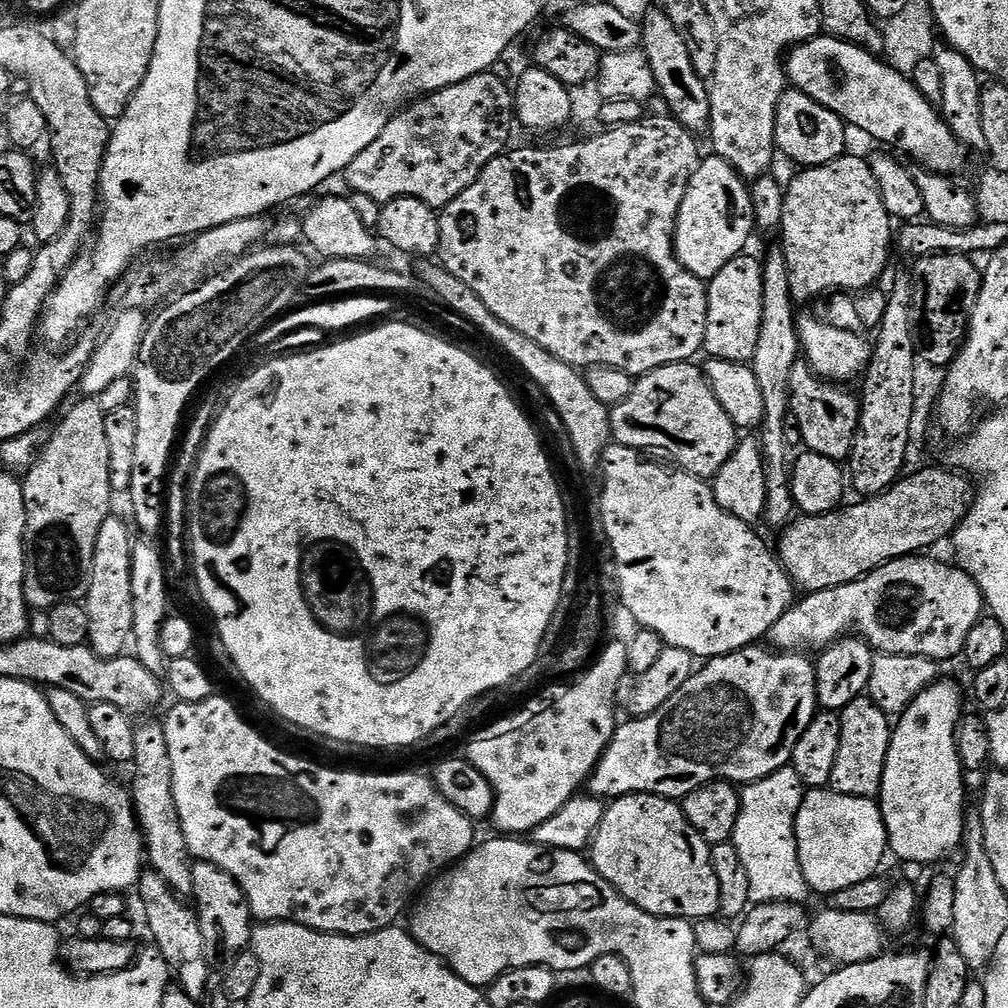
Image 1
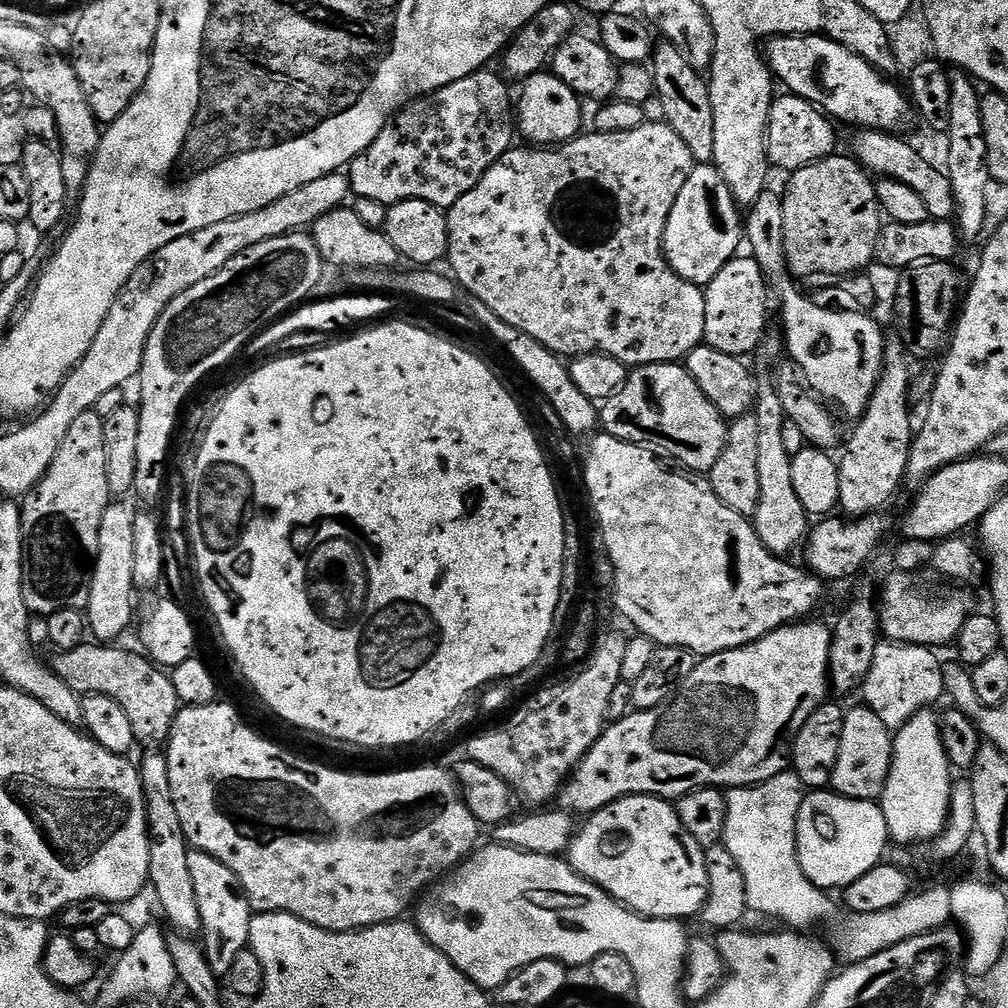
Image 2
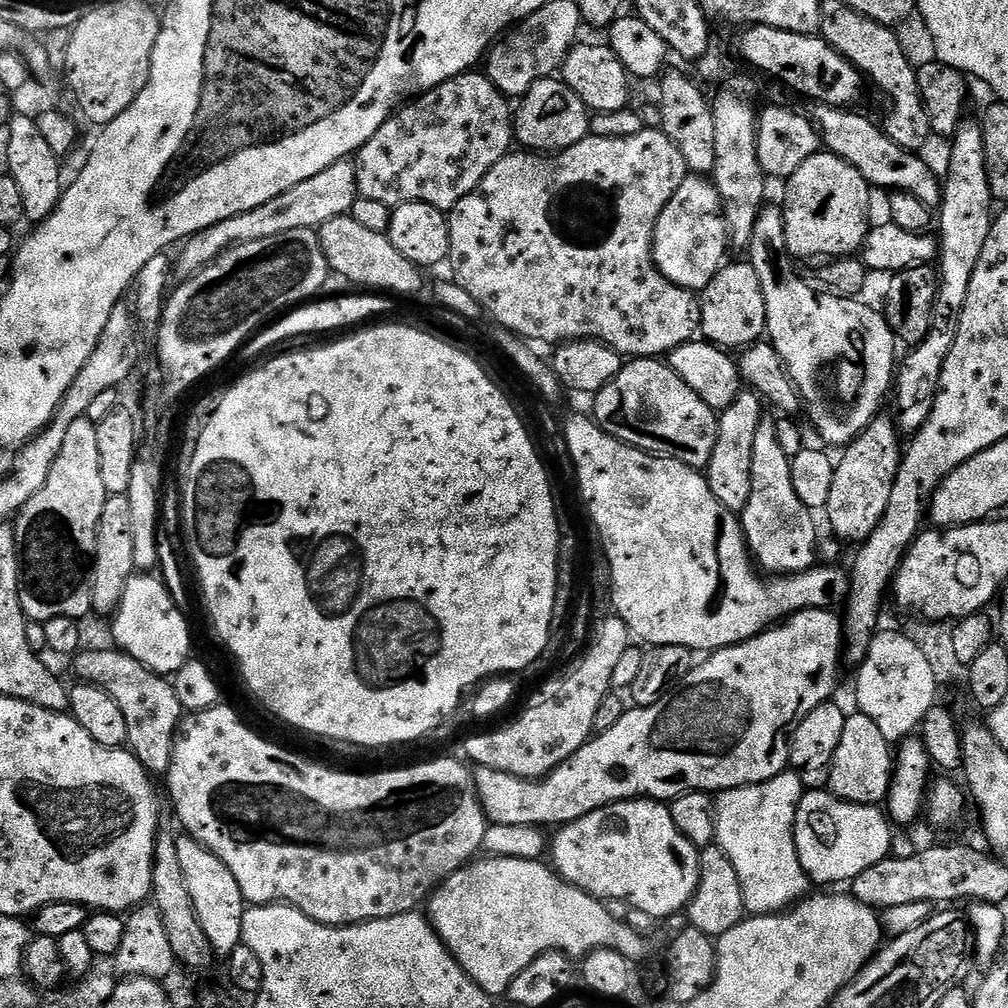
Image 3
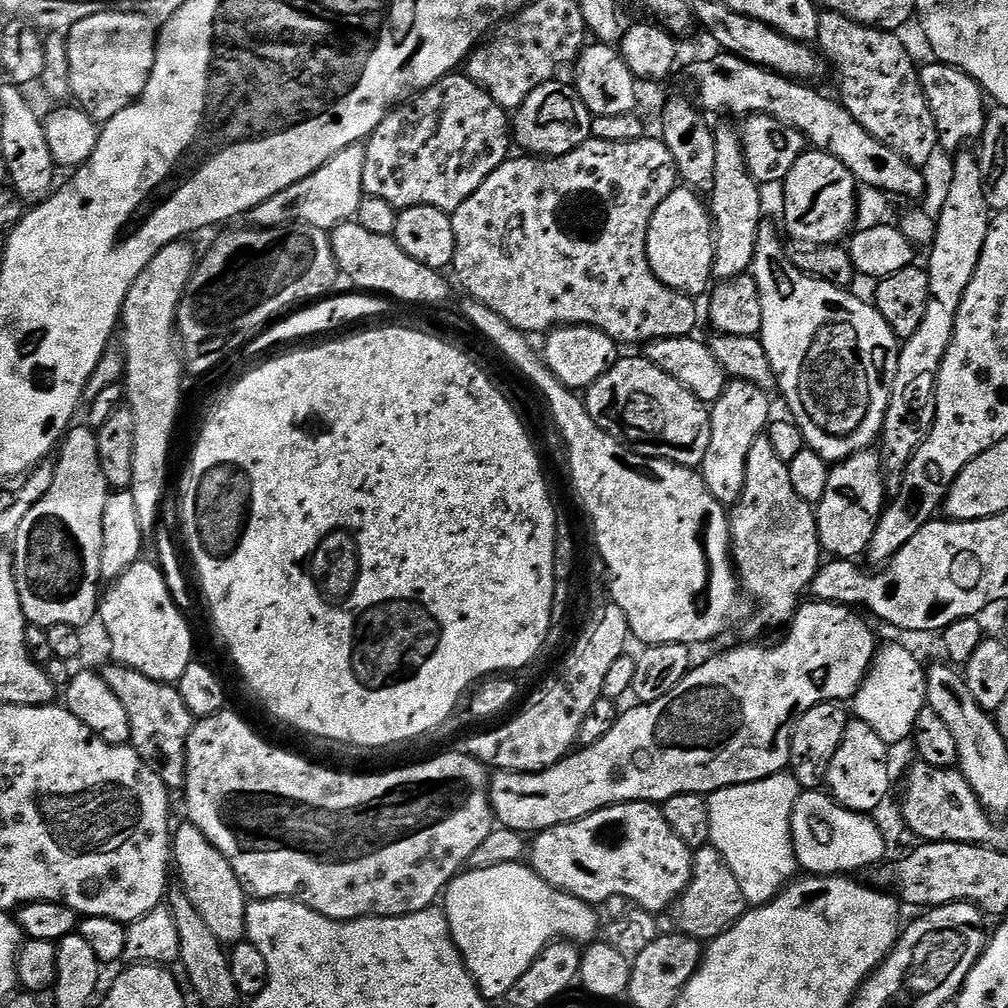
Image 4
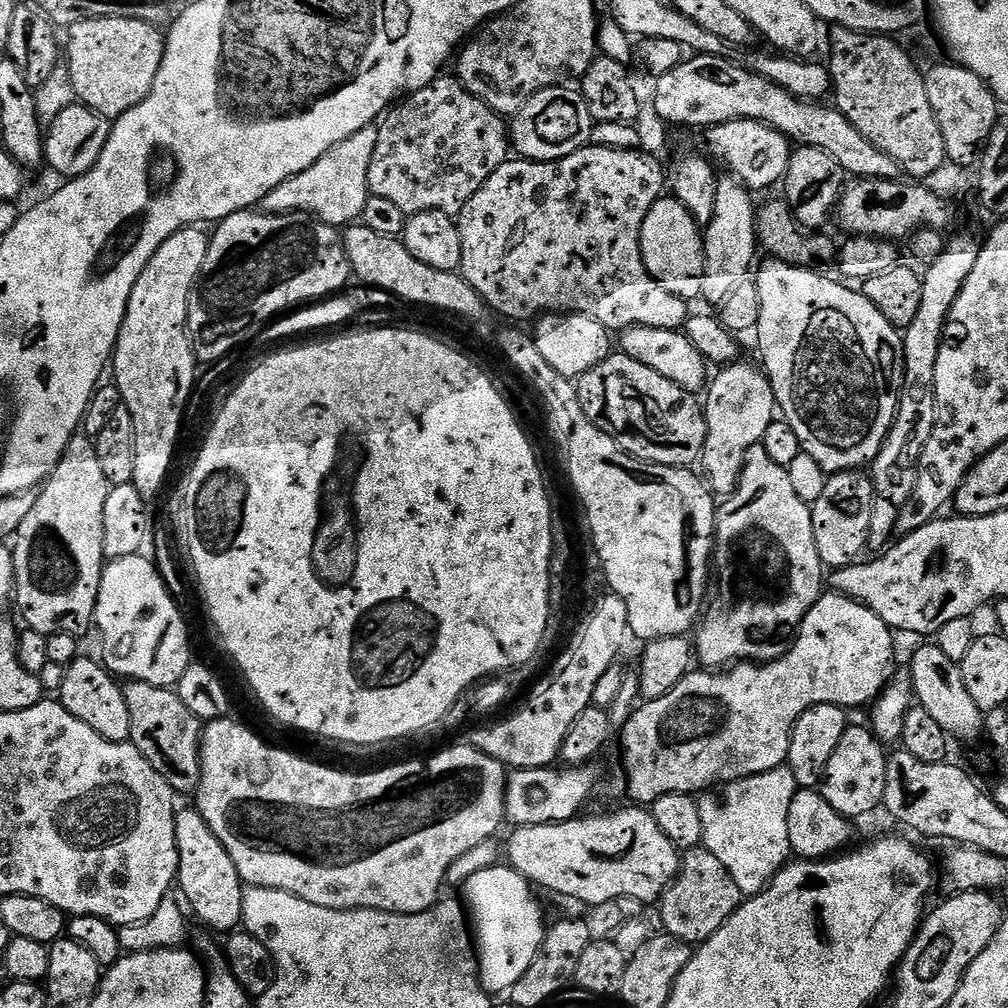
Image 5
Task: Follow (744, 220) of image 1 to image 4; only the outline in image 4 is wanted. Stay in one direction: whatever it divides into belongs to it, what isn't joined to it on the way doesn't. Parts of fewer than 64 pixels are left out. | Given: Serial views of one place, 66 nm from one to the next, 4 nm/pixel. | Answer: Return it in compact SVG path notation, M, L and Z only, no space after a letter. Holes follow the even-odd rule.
M677 186L669 196L662 198L662 206L654 210L654 218L650 218L650 230L646 234L650 270L666 286L693 298L703 297L714 280L712 267L716 238L712 213L709 205L700 200L703 199L691 188Z

